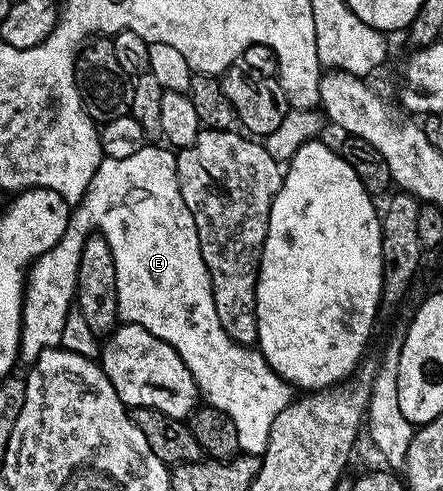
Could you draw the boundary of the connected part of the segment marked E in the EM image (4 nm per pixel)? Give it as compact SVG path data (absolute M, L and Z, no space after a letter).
M147 143L135 155L126 156L125 159L104 156L103 161L97 167L97 171L89 183L87 194L85 194L83 200L78 205L74 206L71 220L75 223L75 229L91 229L98 236L104 237L113 251L115 282L117 283L117 295L119 296L119 317L124 322L145 327L145 331L157 335L157 339L161 339L173 346L181 355L183 362L187 364L188 374L192 378L197 377L197 385L206 399L204 402L210 408L215 408L220 413L226 414L231 422L233 422L235 430L238 432L240 450L248 456L261 457L267 449L269 431L272 430L273 419L277 417L286 405L290 405L294 400L294 388L273 372L262 352L258 349L251 350L248 346L239 345L233 339L229 339L229 335L225 335L225 327L221 327L221 319L217 319L217 307L213 307L211 276L205 267L205 259L201 259L201 243L197 239L197 223L193 223L193 211L189 211L189 207L185 207L185 199L181 199L181 187L179 186L179 176L177 175L177 163L175 162L176 154L162 144L159 144L160 146L155 144L159 143Z

